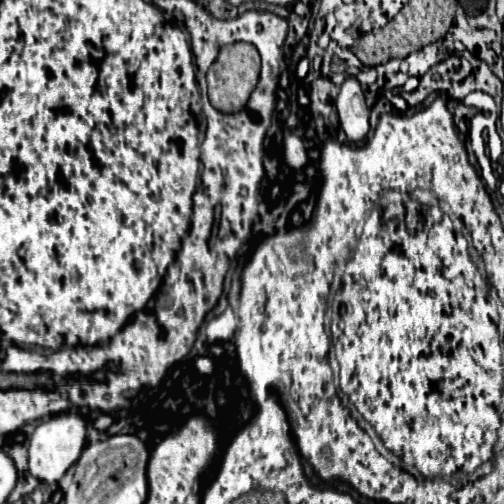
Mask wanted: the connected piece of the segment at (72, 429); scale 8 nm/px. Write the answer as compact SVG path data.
M64 412L46 422L40 422L30 438L28 448L28 466L32 476L48 484L56 484L64 476L64 472L78 460L84 446L86 446L86 418L82 414Z

